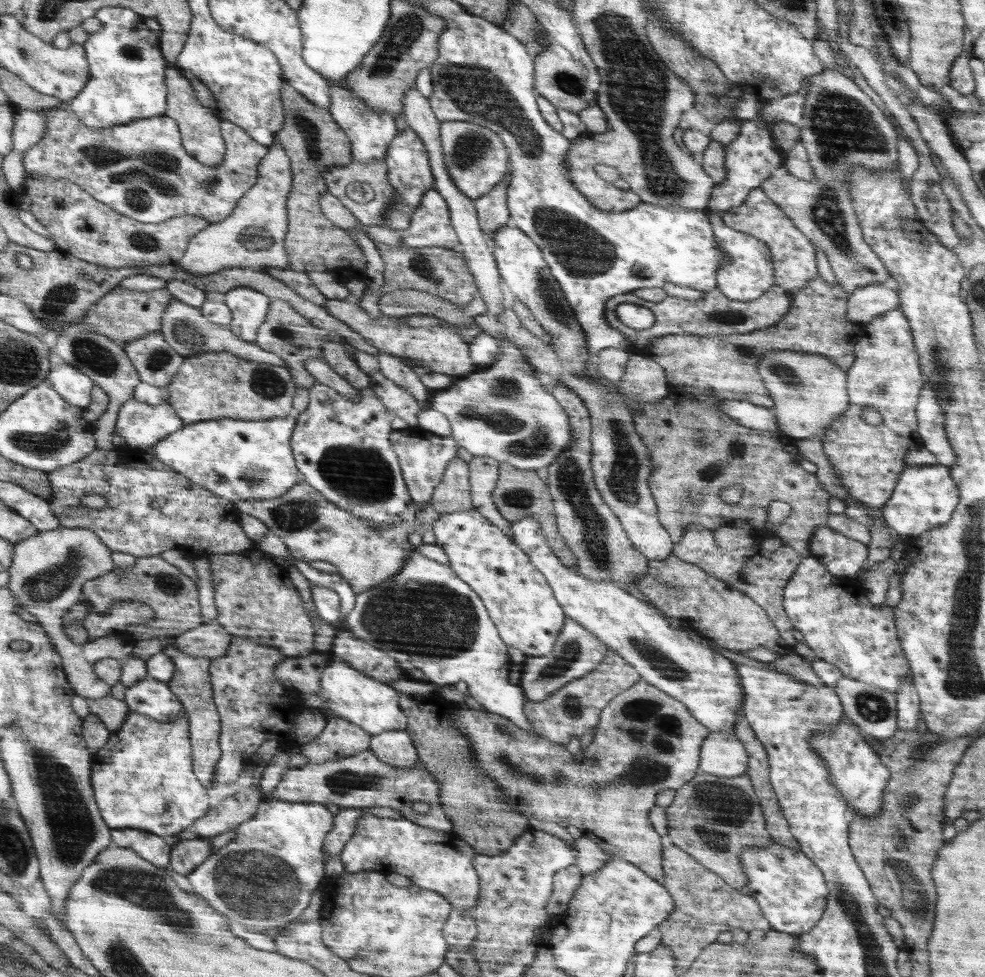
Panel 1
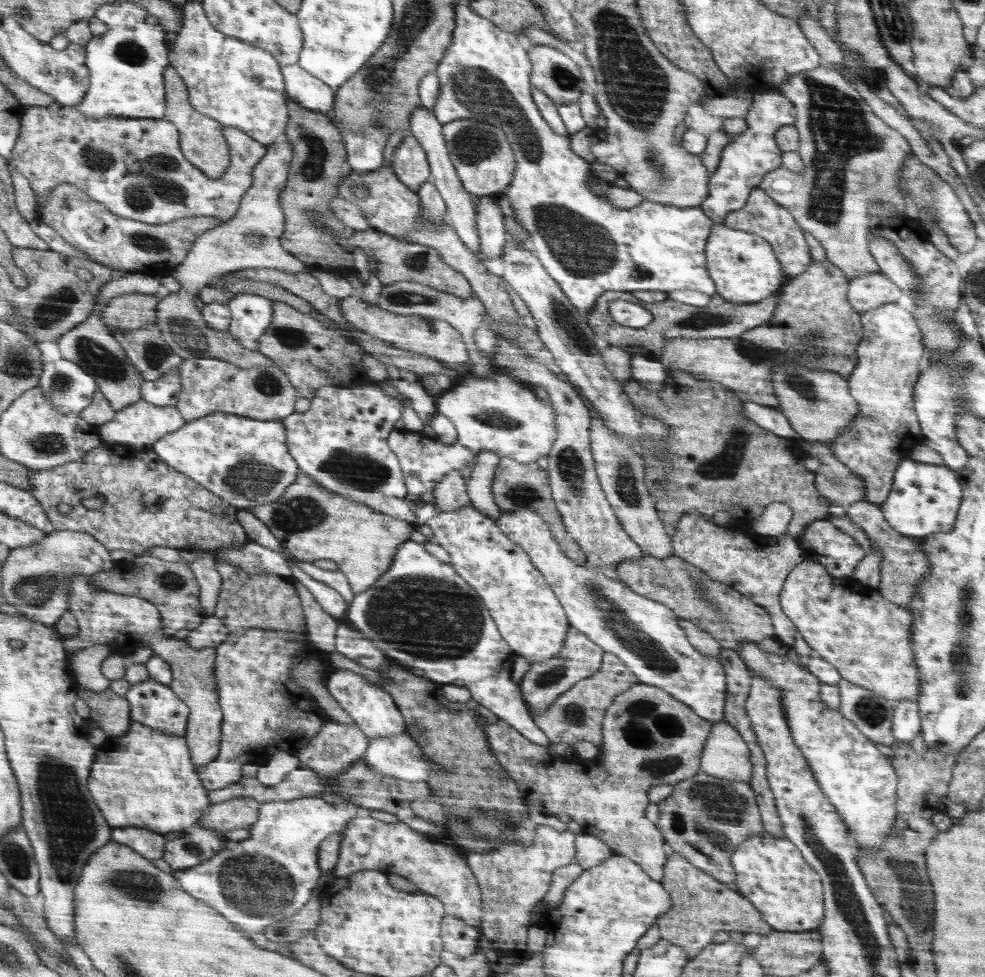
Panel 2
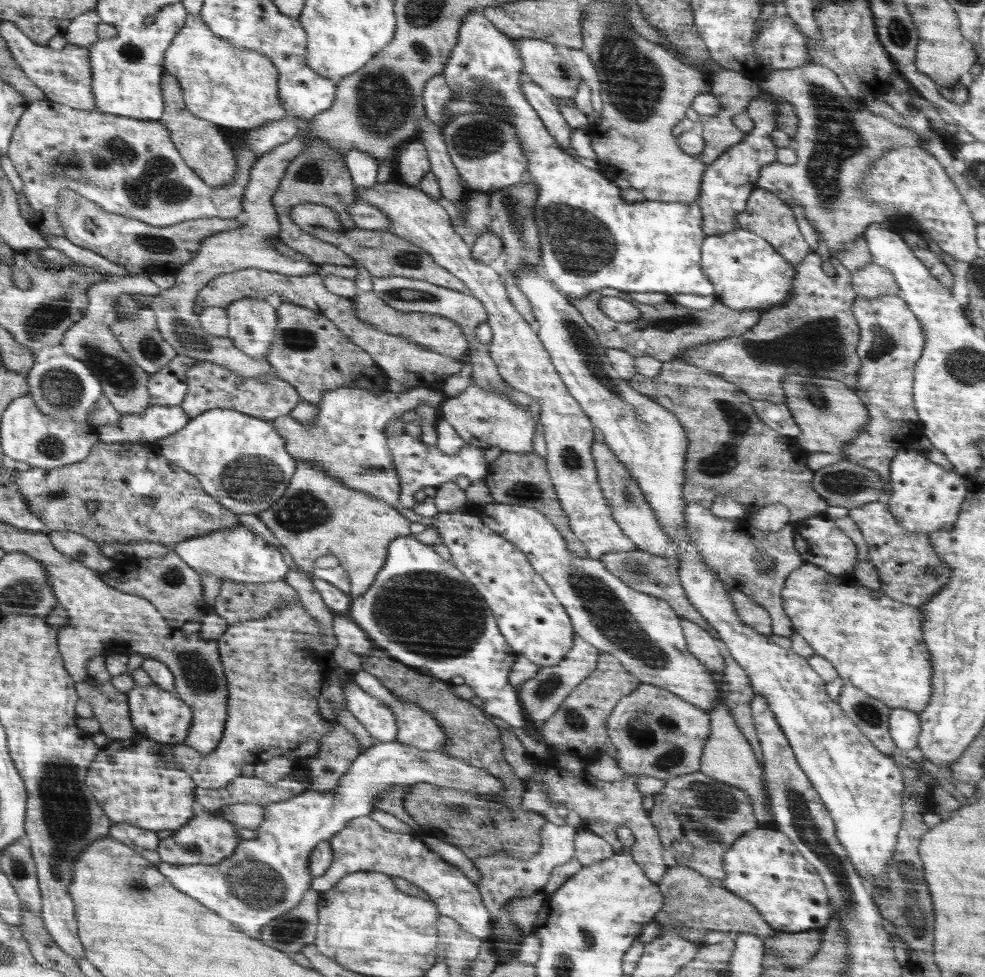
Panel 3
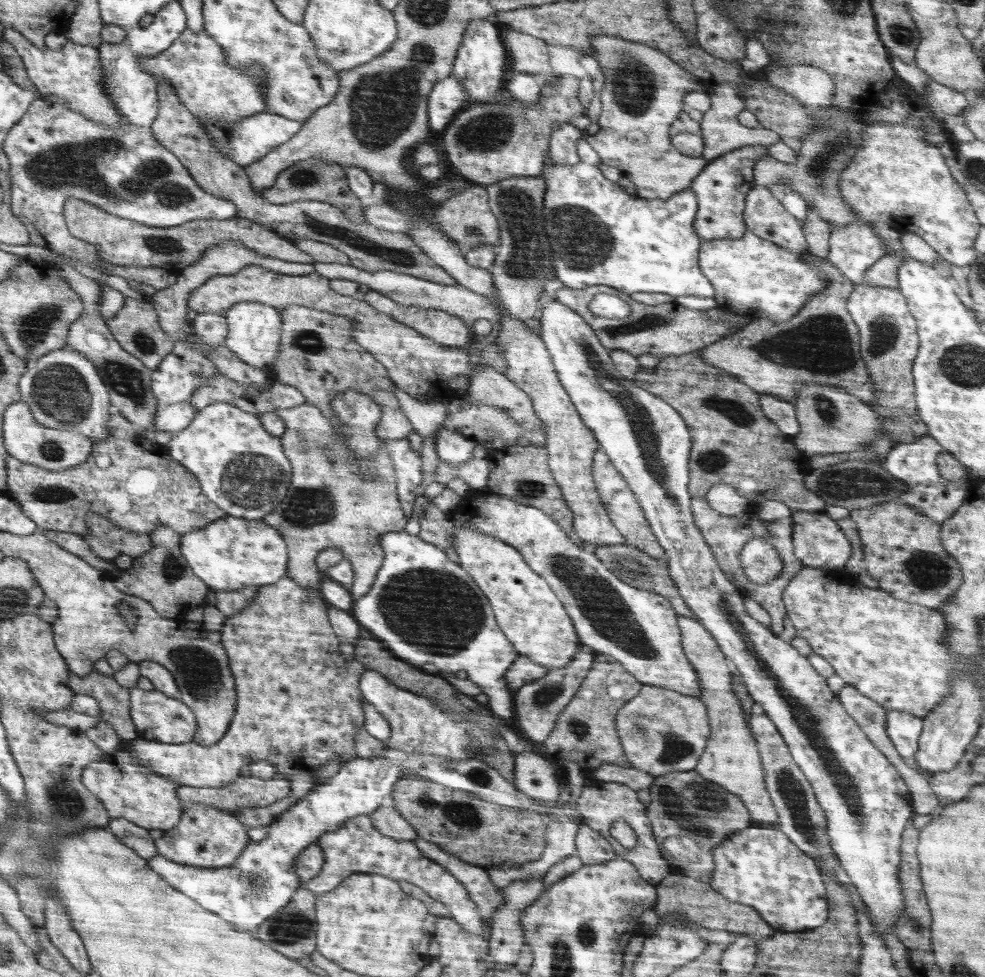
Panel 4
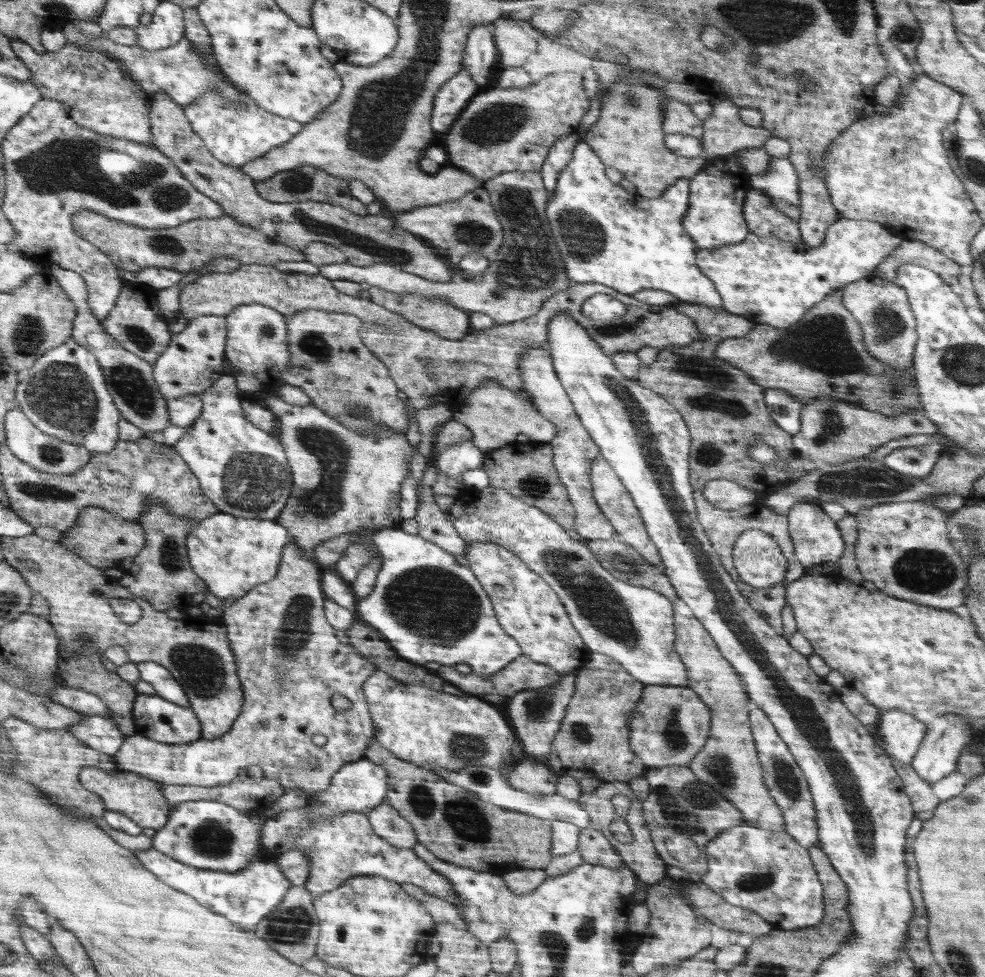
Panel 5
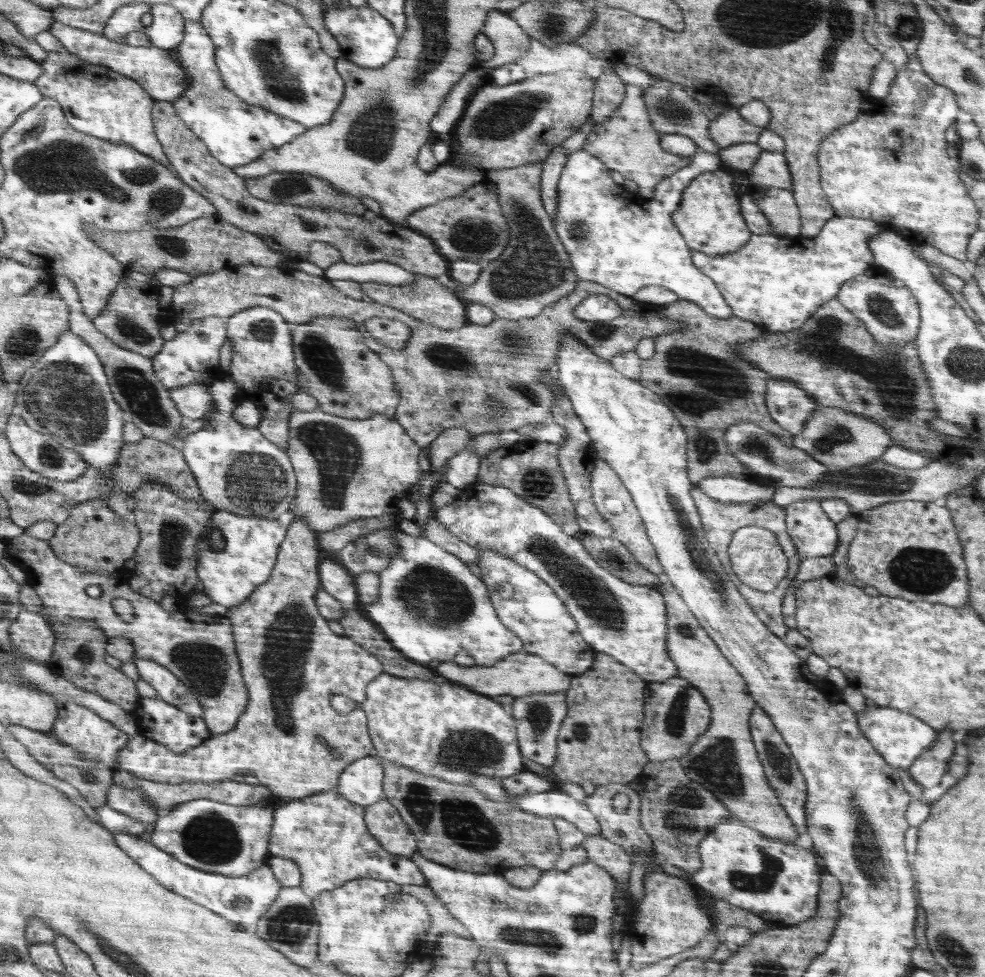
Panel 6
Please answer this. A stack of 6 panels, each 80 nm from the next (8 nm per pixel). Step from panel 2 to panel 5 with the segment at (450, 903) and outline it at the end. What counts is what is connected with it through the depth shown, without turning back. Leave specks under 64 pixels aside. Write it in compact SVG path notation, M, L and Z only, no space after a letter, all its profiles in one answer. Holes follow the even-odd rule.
M308 805L302 808L292 808L292 810L284 810L278 816L274 816L272 820L268 820L263 828L261 828L261 846L263 848L277 848L281 846L284 851L299 850L303 852L309 862L311 862L311 877L303 885L308 893L319 897L321 894L328 893L339 889L344 882L350 881L353 877L362 876L380 876L387 880L398 884L414 884L422 888L425 892L433 894L438 898L443 898L446 902L452 903L455 906L458 914L461 916L461 904L455 898L454 887L448 883L448 879L442 877L431 866L427 865L422 858L415 853L412 848L396 848L392 846L387 839L380 838L376 834L374 828L368 821L367 814L362 812L344 812L344 814L334 814L332 818L324 818L320 822L310 822L308 824Z

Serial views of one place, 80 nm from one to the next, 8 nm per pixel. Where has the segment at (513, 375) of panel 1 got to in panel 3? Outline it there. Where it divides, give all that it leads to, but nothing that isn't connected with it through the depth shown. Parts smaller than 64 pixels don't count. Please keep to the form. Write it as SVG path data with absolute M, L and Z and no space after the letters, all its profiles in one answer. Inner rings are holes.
M471 380L462 393L447 398L439 412L441 418L452 425L466 445L482 447L485 450L488 447L498 447L501 451L521 455L533 451L532 439L536 421L531 416L529 407L516 405L507 394L501 394L497 390L485 390Z

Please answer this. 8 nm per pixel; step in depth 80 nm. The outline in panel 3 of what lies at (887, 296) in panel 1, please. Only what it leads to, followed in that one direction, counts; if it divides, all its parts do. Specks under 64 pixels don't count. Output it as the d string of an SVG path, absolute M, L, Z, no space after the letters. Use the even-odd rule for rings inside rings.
M870 264L858 270L851 276L852 290L855 298L862 296L866 300L878 298L878 296L900 296L895 290L894 280L890 270L882 266Z

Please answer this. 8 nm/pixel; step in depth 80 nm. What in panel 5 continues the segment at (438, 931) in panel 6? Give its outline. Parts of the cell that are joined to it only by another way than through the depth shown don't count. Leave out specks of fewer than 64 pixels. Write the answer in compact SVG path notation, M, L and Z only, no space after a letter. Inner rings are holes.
M403 883L400 884L400 887L425 904L427 910L432 912L431 917L434 919L434 924L447 922L448 924L456 926L458 930L467 930L466 923L461 919L461 916L452 903L446 902L443 898L438 898L433 894L425 892L422 888L414 886L414 884Z

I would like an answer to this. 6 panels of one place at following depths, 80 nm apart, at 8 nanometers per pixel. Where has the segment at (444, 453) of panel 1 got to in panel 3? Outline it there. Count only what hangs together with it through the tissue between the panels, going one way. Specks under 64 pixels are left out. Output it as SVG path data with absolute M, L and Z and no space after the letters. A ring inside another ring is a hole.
M403 432L400 436L387 438L387 445L394 455L395 467L399 474L399 483L402 492L399 501L402 506L412 509L414 496L418 490L427 486L440 486L451 480L457 480L458 476L466 476L470 482L485 480L488 473L488 464L485 459L485 449L477 446L465 445L456 454L444 454L437 445L426 446L422 441L412 438L410 434Z

